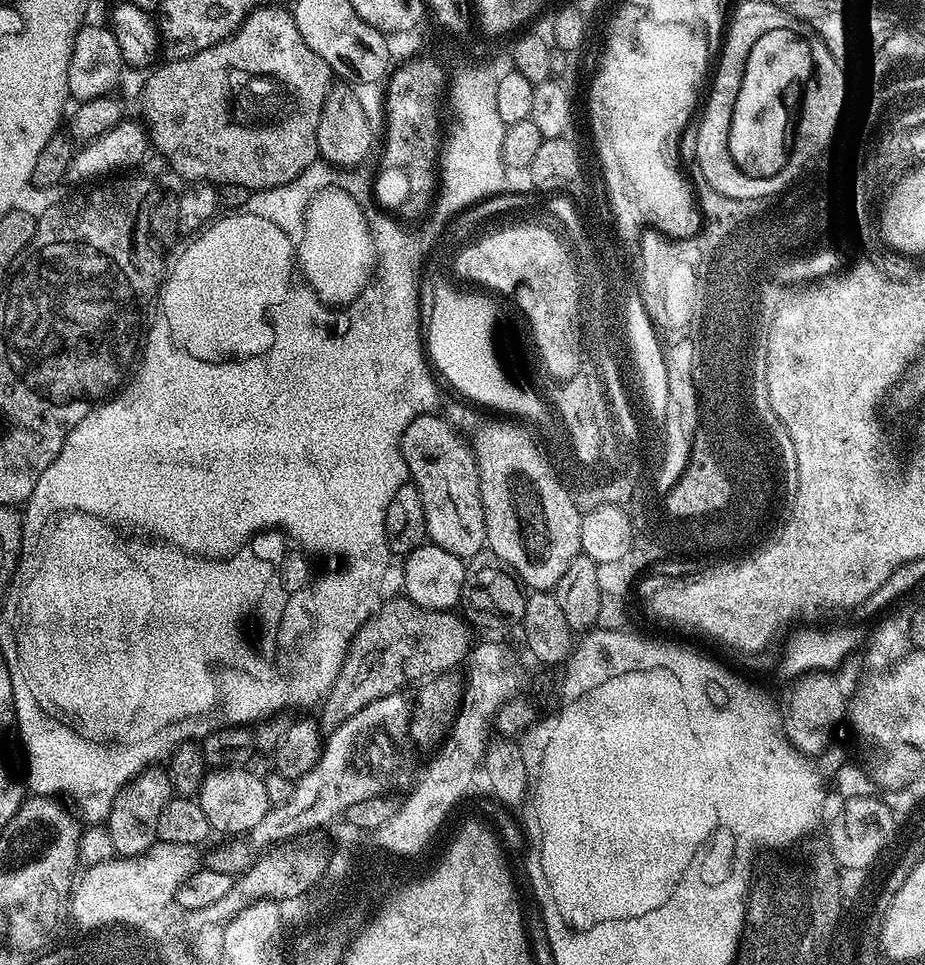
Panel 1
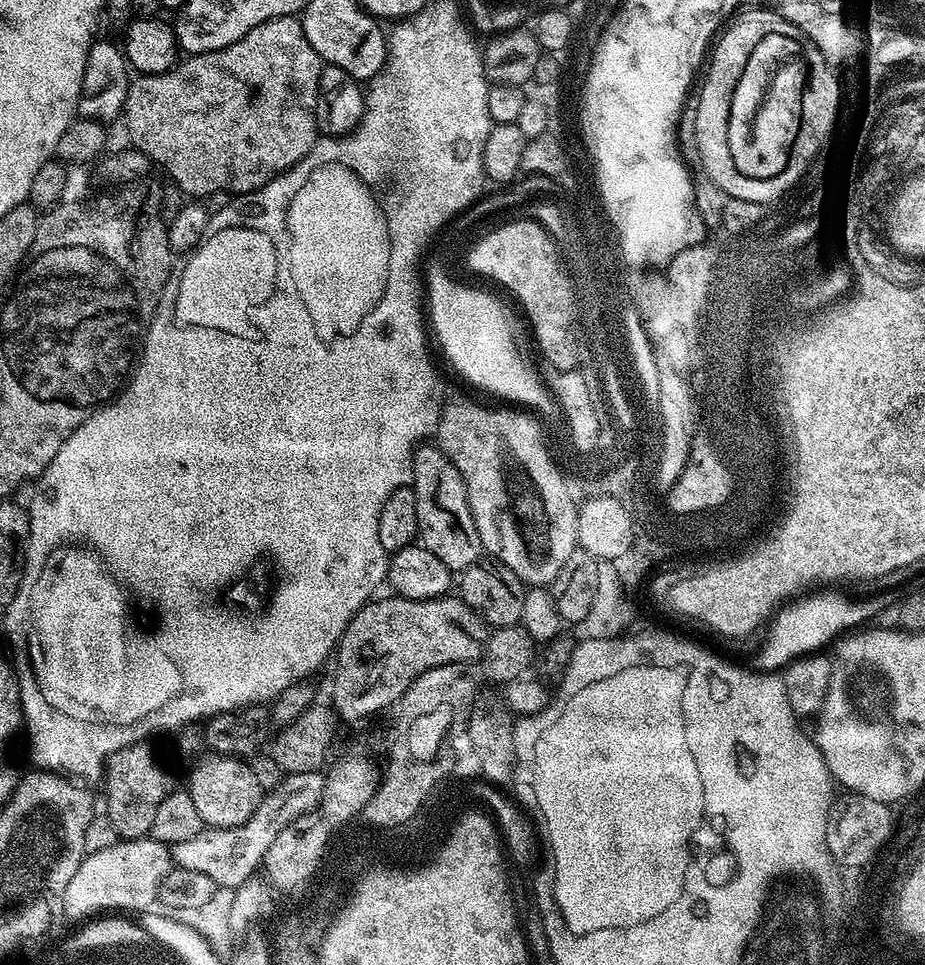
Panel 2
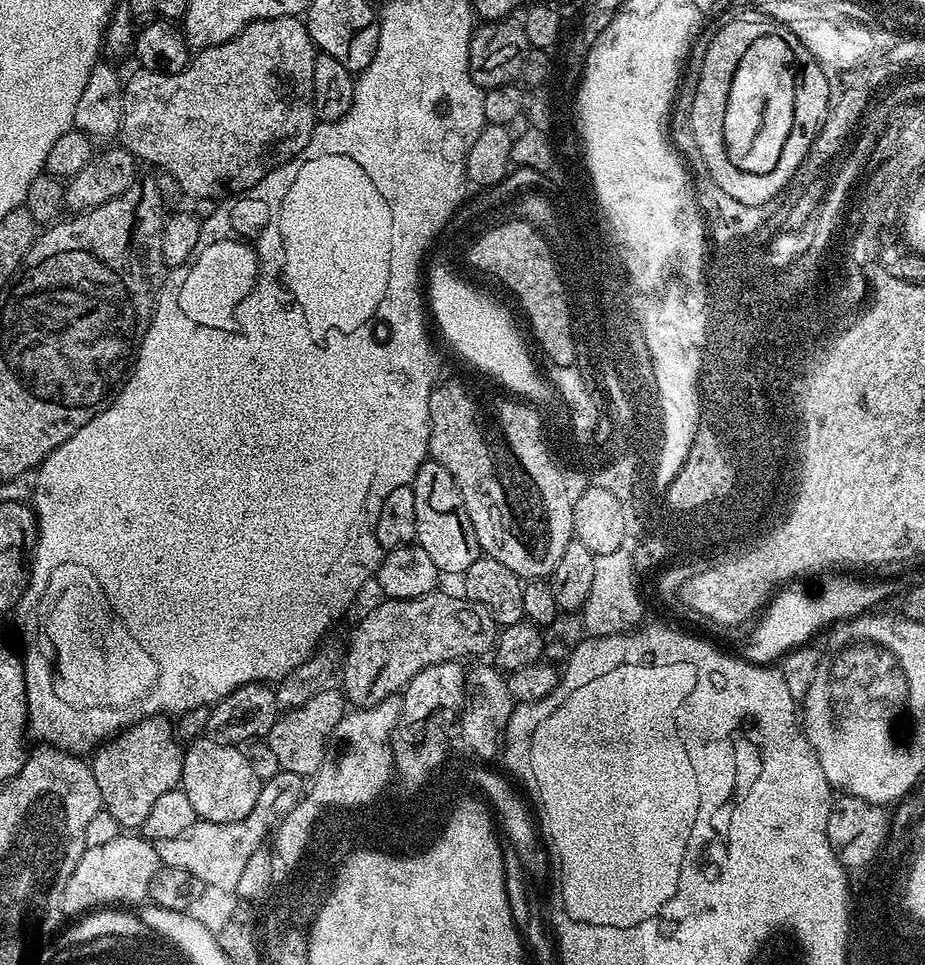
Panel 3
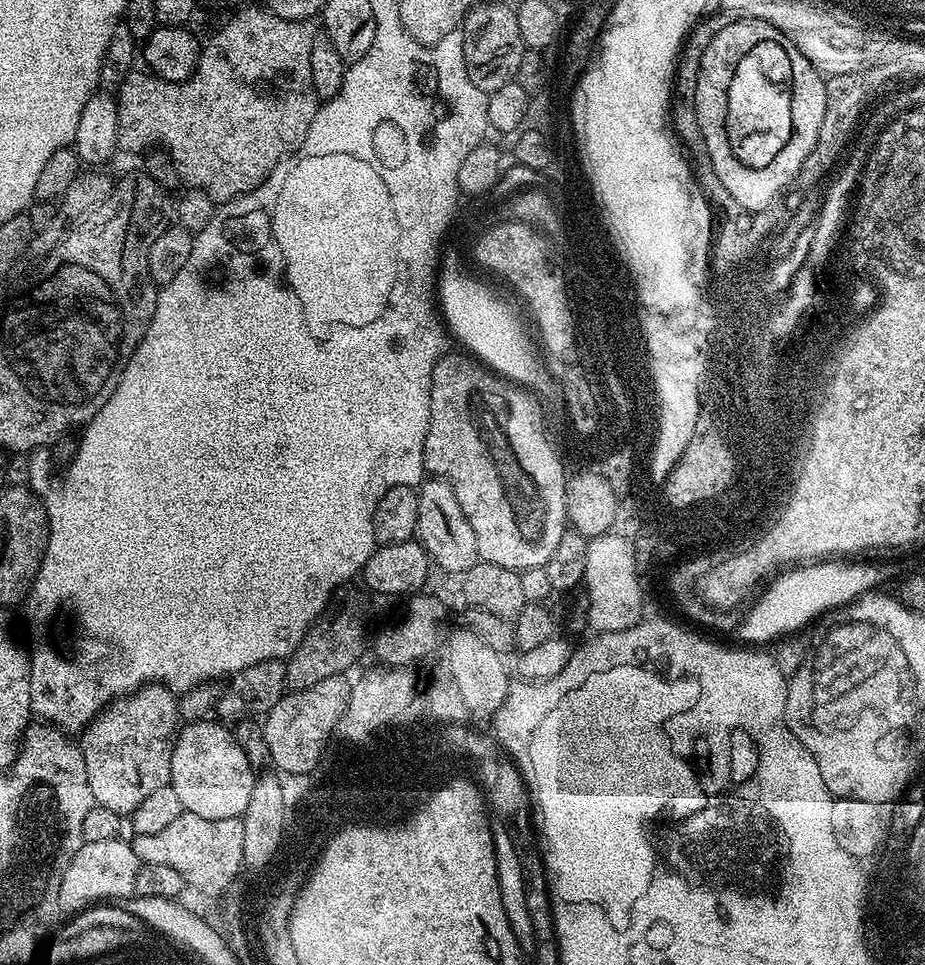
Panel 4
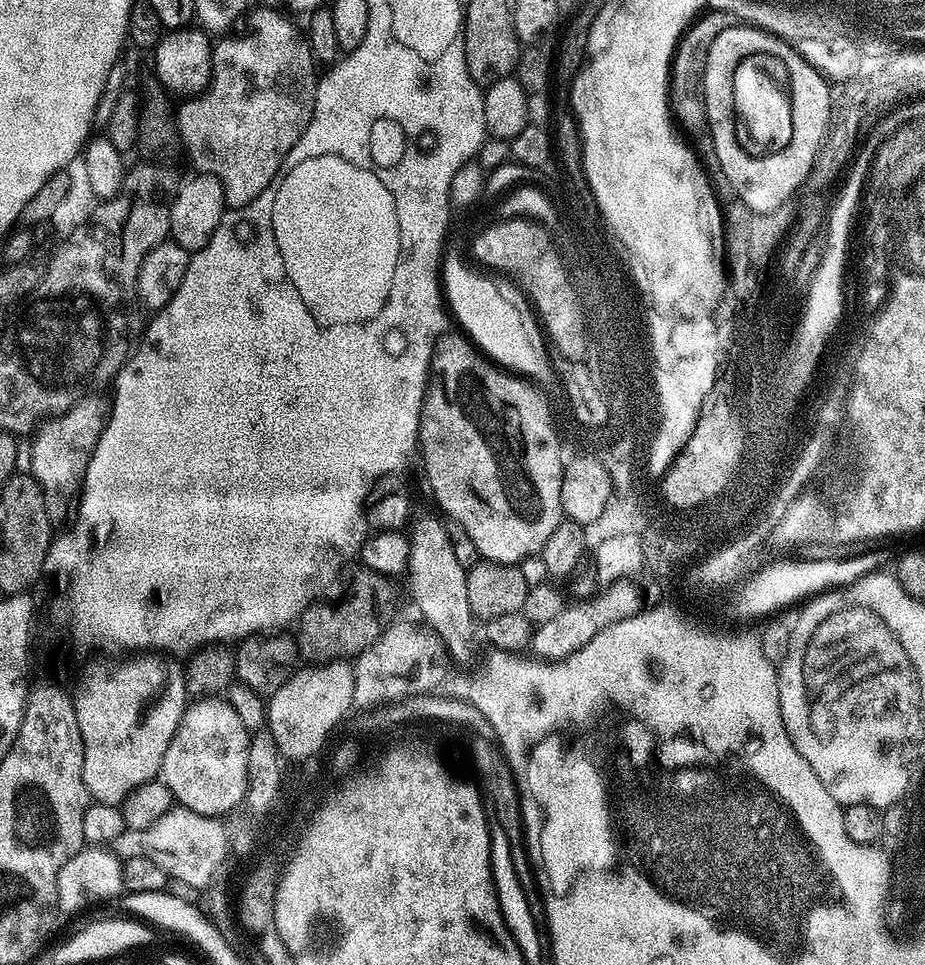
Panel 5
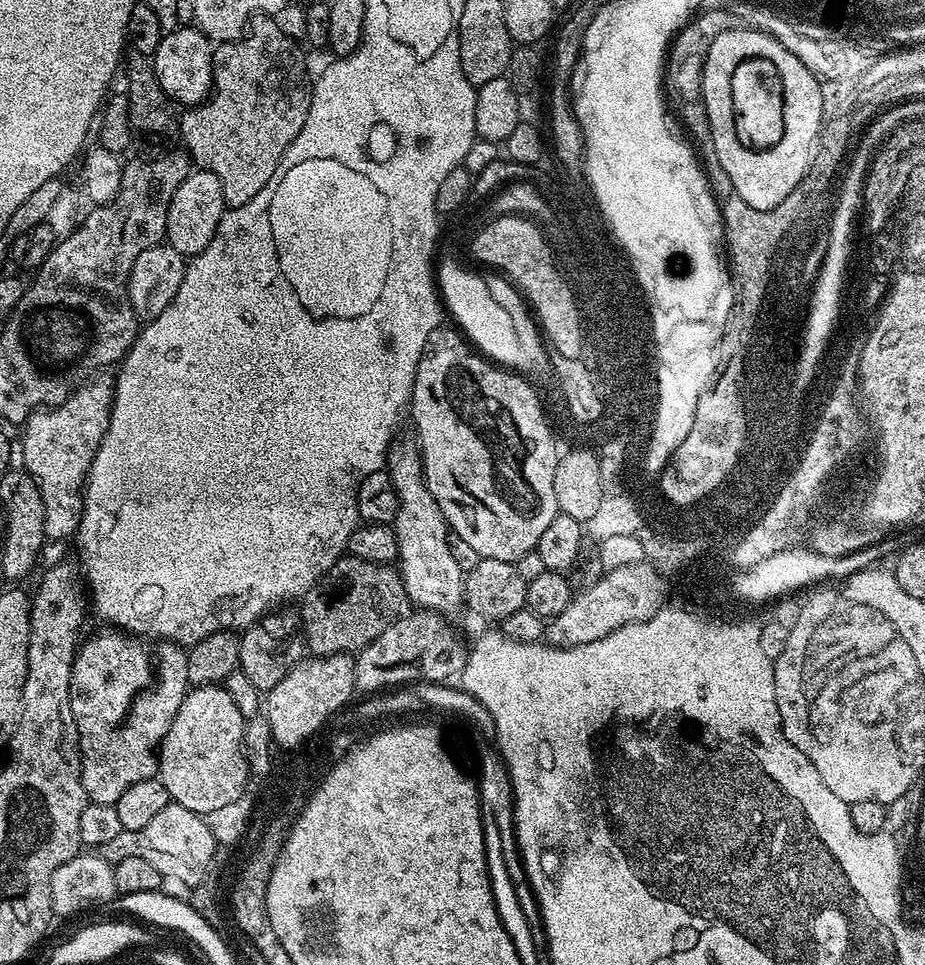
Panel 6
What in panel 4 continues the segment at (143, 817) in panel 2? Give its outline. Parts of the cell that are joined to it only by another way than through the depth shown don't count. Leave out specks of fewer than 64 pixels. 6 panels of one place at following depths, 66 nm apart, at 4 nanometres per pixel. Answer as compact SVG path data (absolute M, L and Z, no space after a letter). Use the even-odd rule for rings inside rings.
M163 682L145 684L144 687L136 689L132 695L121 696L109 704L84 729L79 746L86 758L86 778L90 782L90 794L99 807L114 810L122 818L131 817L132 812L138 810L138 806L142 806L143 799L169 783L168 758L178 732L177 703L177 693L167 684Z

